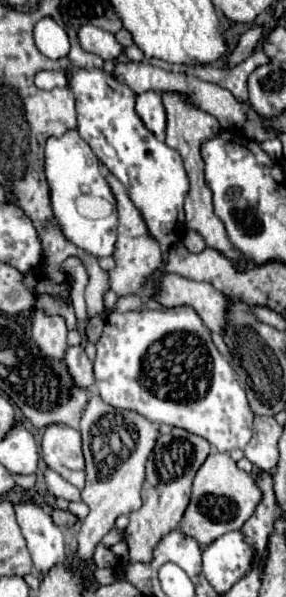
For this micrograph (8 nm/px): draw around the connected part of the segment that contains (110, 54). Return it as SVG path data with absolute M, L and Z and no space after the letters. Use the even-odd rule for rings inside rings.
M83 25L79 29L79 43L85 51L99 55L103 61L113 61L123 53L121 43L111 31L97 29L95 25Z

